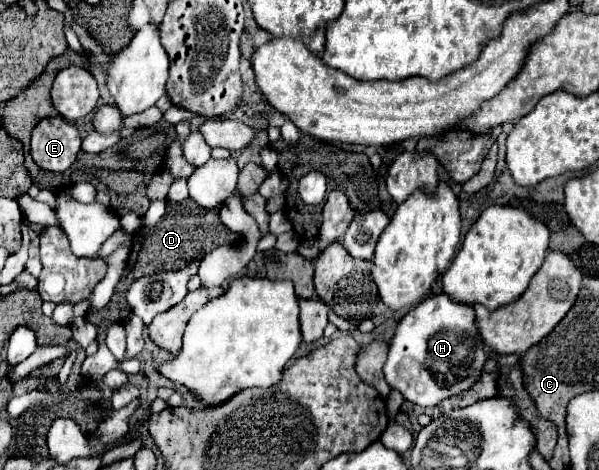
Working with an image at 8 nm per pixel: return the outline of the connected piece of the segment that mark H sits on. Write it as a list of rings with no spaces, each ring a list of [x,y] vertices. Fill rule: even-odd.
[[[439,293],[419,301],[419,305],[399,321],[383,371],[389,387],[397,389],[403,399],[429,407],[469,389],[479,379],[487,353],[489,349],[481,343],[475,327],[473,307],[453,301],[447,293]],[[467,339],[471,339],[473,345],[467,347]]]

